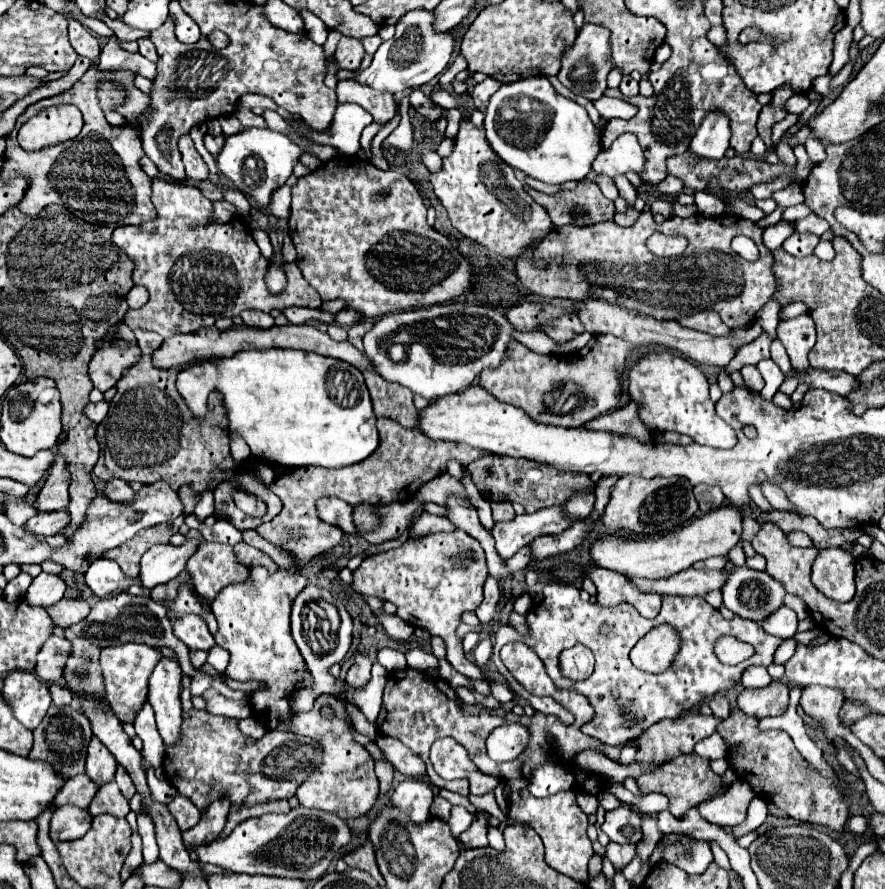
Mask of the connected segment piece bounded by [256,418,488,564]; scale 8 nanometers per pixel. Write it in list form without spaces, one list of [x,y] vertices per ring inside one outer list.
[[[378,418],[378,432],[380,432],[380,448],[360,464],[336,468],[336,470],[308,466],[308,468],[296,468],[288,476],[278,476],[270,486],[270,490],[282,498],[284,508],[272,522],[262,524],[256,532],[274,546],[282,546],[284,550],[290,550],[298,562],[306,564],[310,558],[328,552],[330,548],[340,544],[344,536],[340,528],[330,526],[318,518],[314,506],[318,498],[336,496],[348,502],[350,506],[358,506],[358,504],[378,506],[378,504],[404,502],[414,498],[414,494],[420,490],[422,484],[444,474],[448,460],[470,464],[472,460],[488,454],[460,442],[430,440],[422,432],[402,428],[396,420],[388,420],[388,418]]]

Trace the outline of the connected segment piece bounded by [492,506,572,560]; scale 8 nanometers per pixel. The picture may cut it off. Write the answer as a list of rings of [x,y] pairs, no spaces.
[[[556,506],[544,508],[534,514],[522,514],[512,522],[498,522],[492,528],[492,536],[496,540],[496,548],[504,560],[512,558],[522,546],[530,544],[534,538],[544,534],[564,532],[570,528],[572,520],[564,520]]]

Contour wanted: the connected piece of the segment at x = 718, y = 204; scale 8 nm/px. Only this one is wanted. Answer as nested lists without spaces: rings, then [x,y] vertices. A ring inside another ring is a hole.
[[[696,191],[693,195],[700,215],[704,217],[714,217],[723,214],[724,203],[722,200],[702,191]]]

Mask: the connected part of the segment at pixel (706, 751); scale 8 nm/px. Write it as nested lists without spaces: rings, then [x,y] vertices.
[[[712,734],[704,740],[700,740],[694,748],[694,752],[706,760],[716,760],[716,758],[724,758],[728,754],[728,746],[724,744],[724,740],[720,740],[718,734]]]

